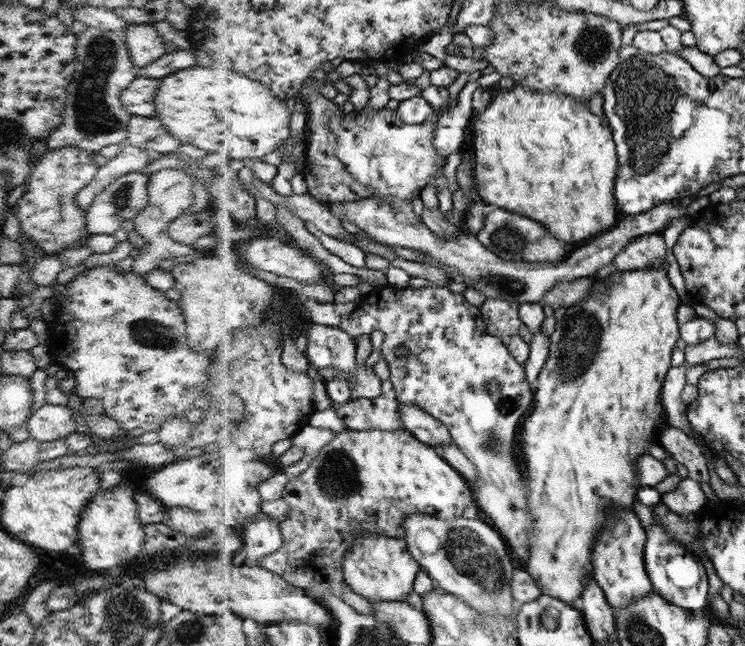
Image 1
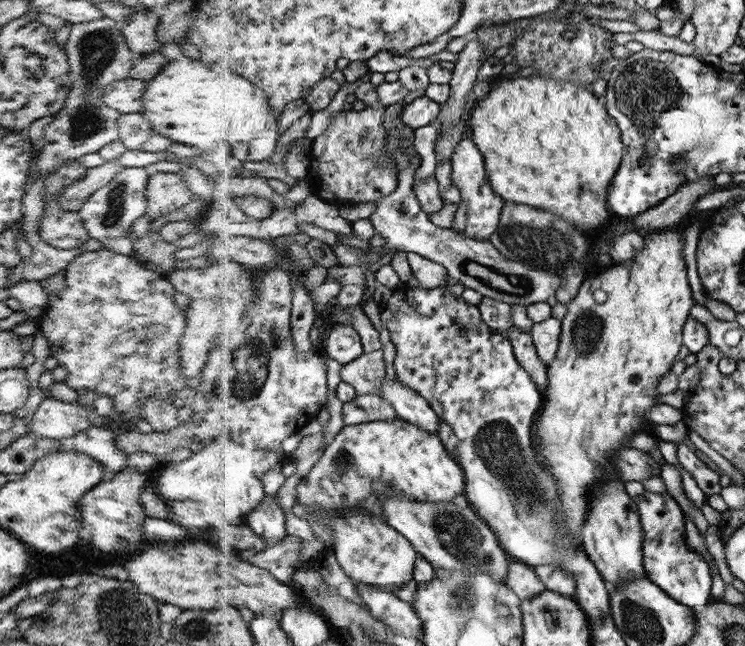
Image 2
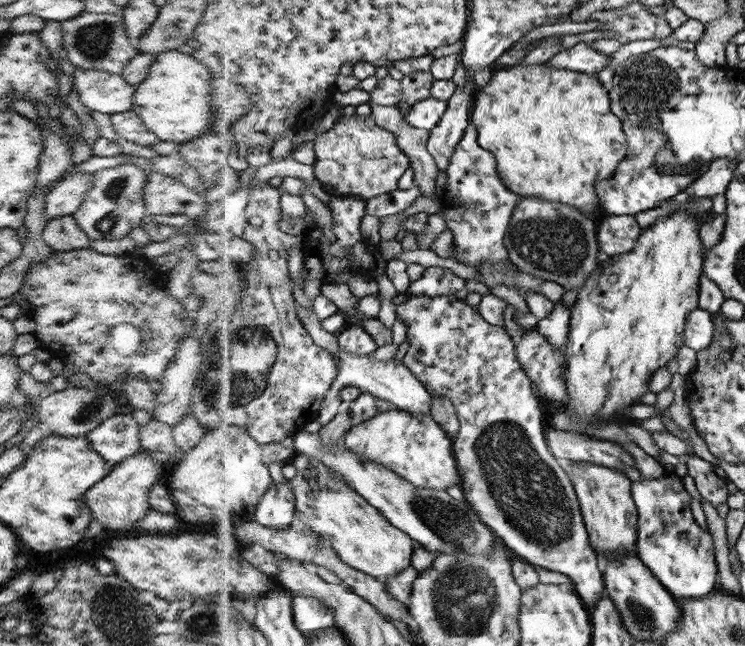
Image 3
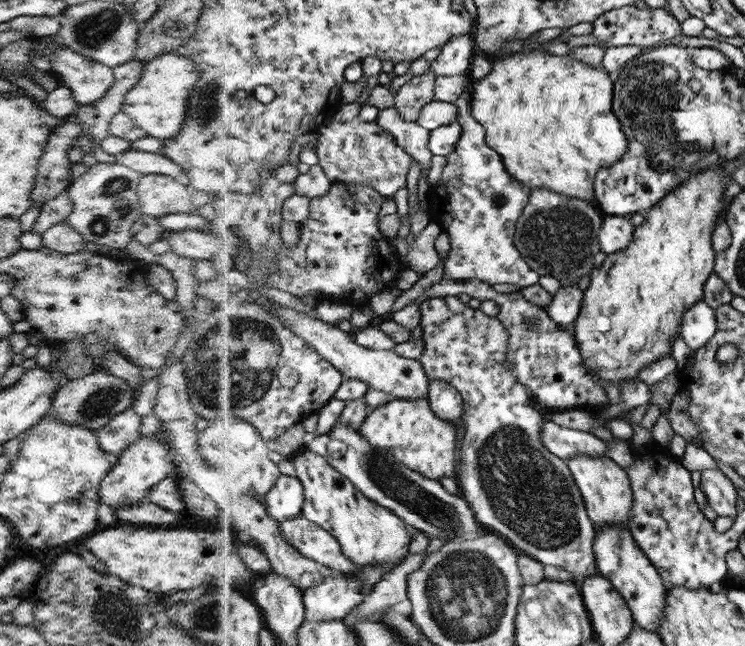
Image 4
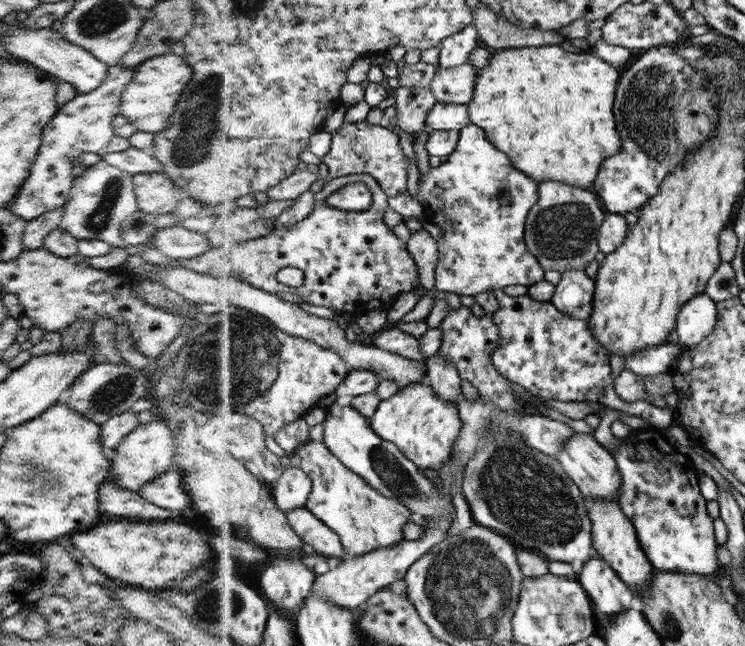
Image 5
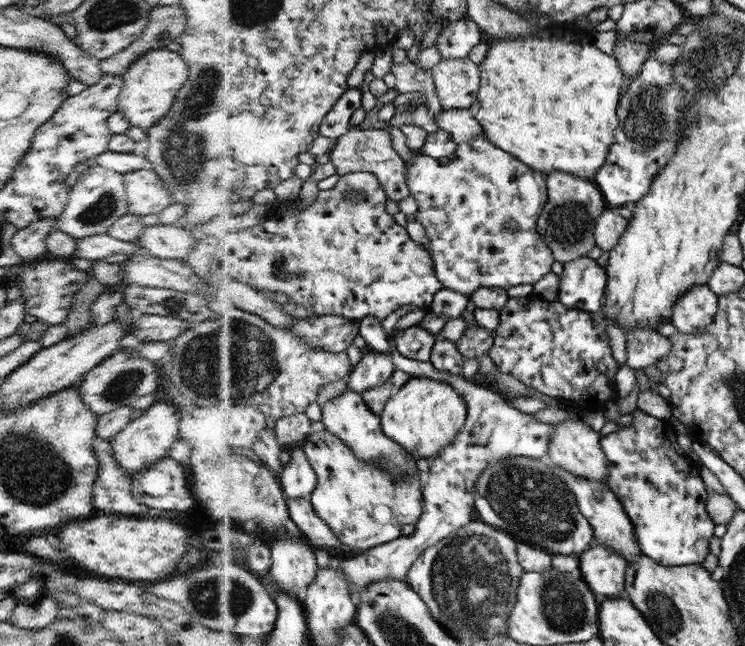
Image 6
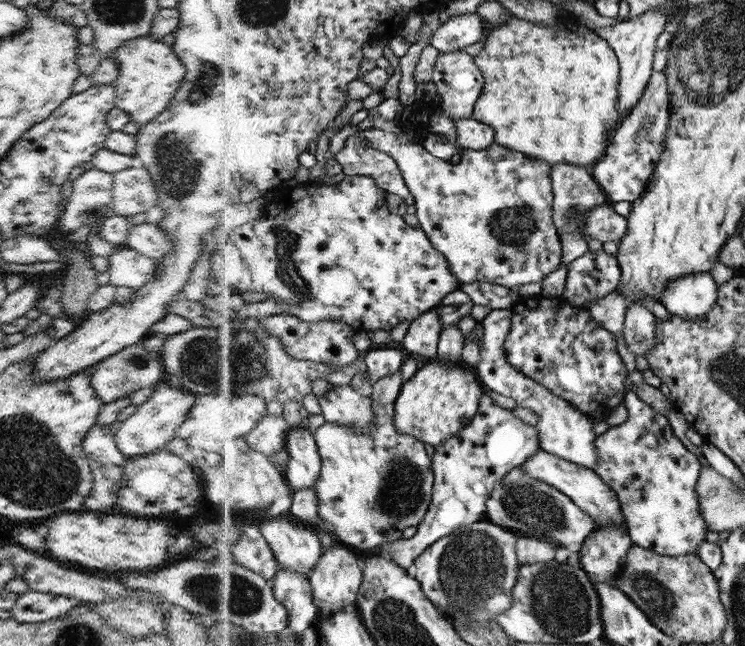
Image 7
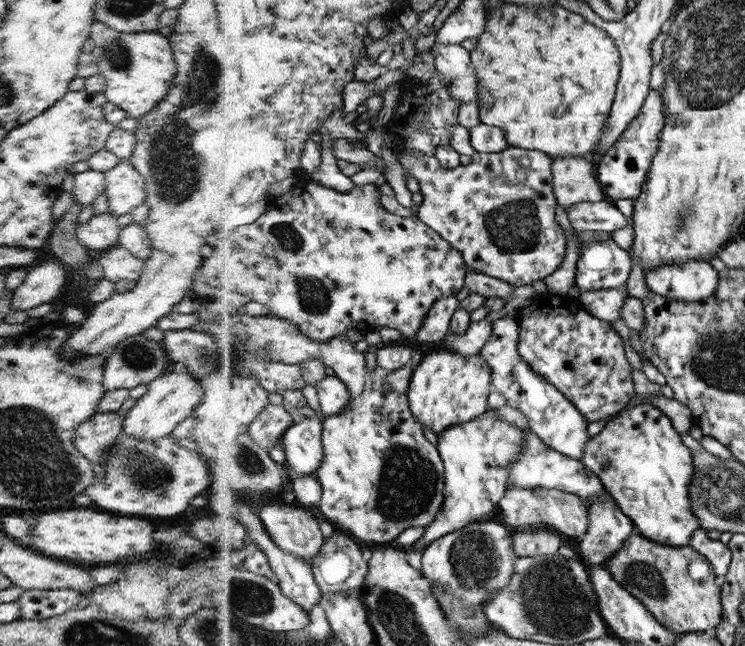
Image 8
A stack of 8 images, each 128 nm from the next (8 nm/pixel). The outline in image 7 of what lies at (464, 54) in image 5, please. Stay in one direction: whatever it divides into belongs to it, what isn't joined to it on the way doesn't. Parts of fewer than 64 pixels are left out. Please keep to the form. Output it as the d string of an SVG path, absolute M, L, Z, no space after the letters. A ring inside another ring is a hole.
M465 13L442 24L431 39L432 45L444 52L460 52L484 36L482 17Z

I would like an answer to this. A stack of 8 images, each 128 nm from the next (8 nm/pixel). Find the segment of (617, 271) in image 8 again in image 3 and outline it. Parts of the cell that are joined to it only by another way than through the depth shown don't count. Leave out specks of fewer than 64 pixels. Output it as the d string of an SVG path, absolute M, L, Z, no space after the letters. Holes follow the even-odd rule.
M559 300L554 304L550 314L538 322L534 330L550 339L552 347L564 348L569 341L570 314L571 307L564 306L562 300Z

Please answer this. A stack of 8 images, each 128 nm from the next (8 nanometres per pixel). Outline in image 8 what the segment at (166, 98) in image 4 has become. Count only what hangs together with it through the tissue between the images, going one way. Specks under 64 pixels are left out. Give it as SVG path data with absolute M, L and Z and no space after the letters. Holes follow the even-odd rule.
M96 20L92 23L89 37L94 41L91 53L100 61L99 73L105 76L104 96L107 102L125 110L128 117L139 119L166 97L177 73L177 64L168 37L158 31L116 32L111 26Z

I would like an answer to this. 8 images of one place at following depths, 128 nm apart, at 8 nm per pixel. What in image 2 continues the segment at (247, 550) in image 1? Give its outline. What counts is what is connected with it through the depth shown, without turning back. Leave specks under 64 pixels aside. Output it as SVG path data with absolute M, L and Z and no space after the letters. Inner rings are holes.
M276 494L268 495L266 500L247 518L253 531L263 536L272 547L280 544L281 541L284 542L284 538L289 536L286 530L286 524L288 524L286 512L276 503L275 497Z

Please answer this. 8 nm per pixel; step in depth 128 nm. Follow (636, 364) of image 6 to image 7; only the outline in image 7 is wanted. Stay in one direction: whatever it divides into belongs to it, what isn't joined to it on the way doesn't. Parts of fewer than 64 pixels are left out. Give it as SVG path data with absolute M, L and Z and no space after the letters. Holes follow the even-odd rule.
M640 303L627 306L623 325L623 334L628 350L637 355L644 355L654 347L656 340L655 316Z

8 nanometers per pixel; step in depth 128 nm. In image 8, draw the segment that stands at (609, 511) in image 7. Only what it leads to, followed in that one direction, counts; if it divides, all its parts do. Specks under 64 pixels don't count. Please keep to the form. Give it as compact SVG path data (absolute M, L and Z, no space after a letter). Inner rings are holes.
M524 430L526 435L525 447L518 460L511 467L508 477L508 489L524 487L525 489L556 489L576 494L585 504L592 504L595 496L603 494L603 481L595 471L591 471L581 460L560 454L548 446L535 432Z

